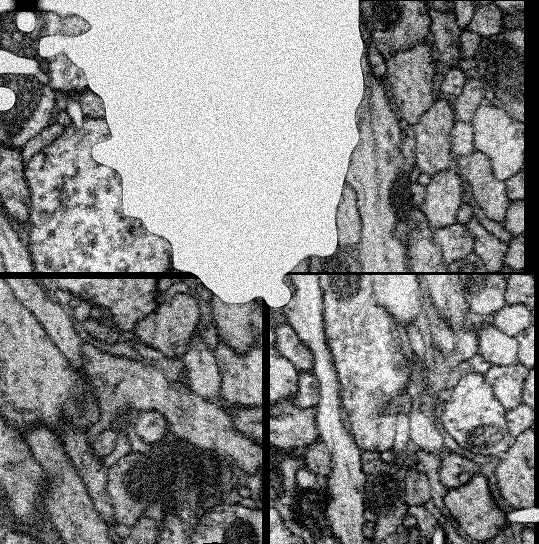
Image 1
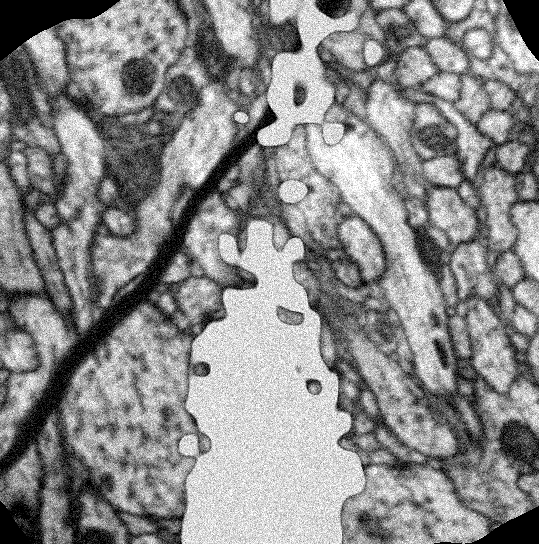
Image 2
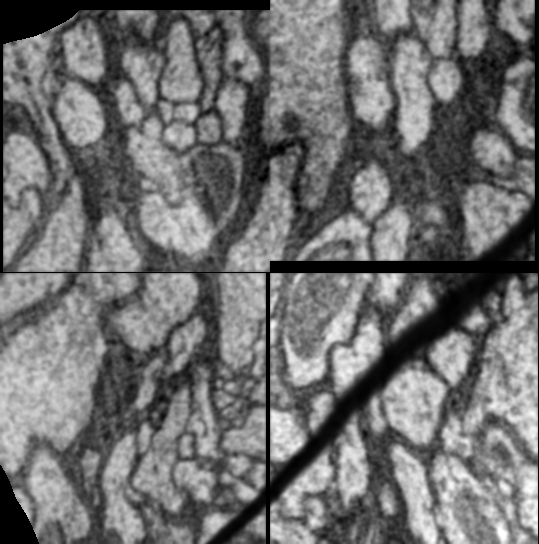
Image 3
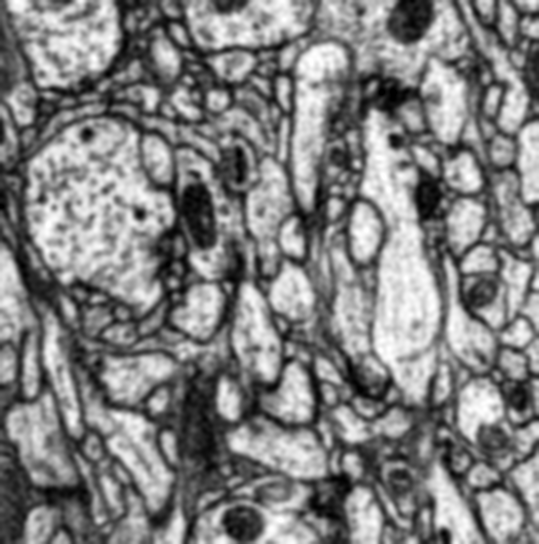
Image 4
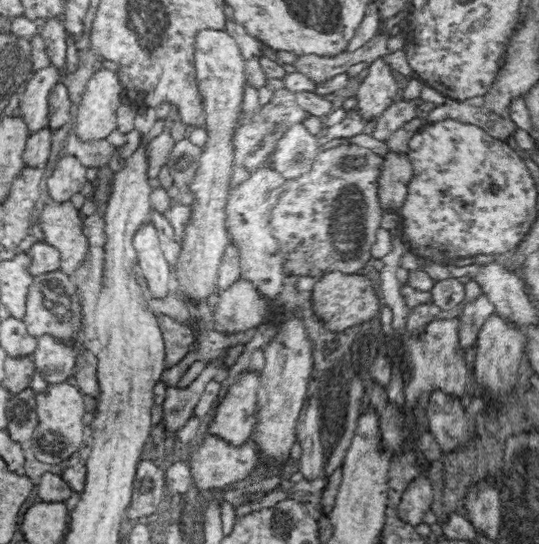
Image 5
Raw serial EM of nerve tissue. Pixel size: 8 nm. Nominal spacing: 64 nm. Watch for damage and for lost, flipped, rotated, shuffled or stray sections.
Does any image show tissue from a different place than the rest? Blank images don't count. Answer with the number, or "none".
3

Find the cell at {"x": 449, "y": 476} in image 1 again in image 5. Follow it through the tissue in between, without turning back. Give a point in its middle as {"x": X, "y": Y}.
{"x": 51, "y": 488}

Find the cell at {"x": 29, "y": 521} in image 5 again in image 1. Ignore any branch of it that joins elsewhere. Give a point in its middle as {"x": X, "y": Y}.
{"x": 472, "y": 506}

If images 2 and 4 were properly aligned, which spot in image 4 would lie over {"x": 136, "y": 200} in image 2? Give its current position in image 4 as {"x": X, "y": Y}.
{"x": 182, "y": 421}

